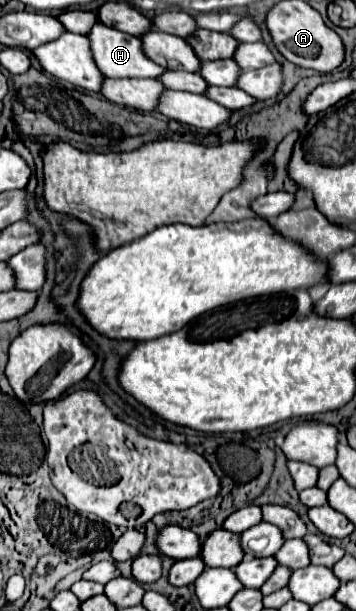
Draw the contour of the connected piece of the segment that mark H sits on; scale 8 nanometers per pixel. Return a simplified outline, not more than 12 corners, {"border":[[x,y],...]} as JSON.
{"border":[[103,23],[89,31],[103,77],[163,75],[139,37]]}

